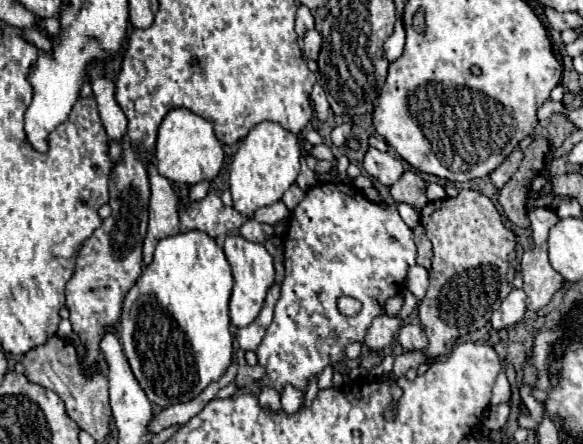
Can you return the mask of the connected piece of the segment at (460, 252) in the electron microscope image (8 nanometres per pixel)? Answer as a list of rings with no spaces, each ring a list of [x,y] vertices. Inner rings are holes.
[[[462,190],[456,198],[446,198],[438,202],[428,202],[422,210],[420,222],[426,226],[426,234],[432,240],[434,246],[434,258],[432,258],[432,276],[430,276],[430,288],[426,292],[426,298],[418,306],[420,322],[428,334],[428,348],[426,352],[404,352],[396,356],[394,360],[394,378],[404,376],[408,368],[418,368],[426,356],[442,358],[452,352],[458,338],[484,328],[488,324],[488,316],[496,308],[500,308],[500,300],[512,292],[512,280],[516,274],[516,238],[510,228],[506,228],[500,220],[498,210],[494,208],[492,200],[486,198],[480,190]]]

